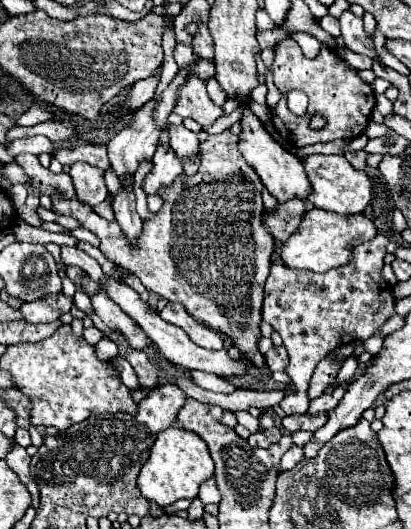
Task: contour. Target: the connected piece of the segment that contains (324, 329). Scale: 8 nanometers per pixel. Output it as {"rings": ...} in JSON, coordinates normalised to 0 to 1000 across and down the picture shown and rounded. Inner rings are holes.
{"rings":[[[715,376],[715,380],[696,380],[686,384],[681,391],[691,391],[691,410],[681,410],[681,395],[657,403],[647,399],[642,403],[642,425],[652,429],[652,437],[667,444],[672,452],[672,471],[667,471],[667,497],[657,505],[657,520],[647,527],[647,539],[642,539],[642,577],[637,577],[637,603],[647,611],[657,611],[676,629],[681,637],[691,641],[691,656],[701,660],[701,694],[696,694],[696,709],[706,713],[706,720],[715,724],[715,747],[696,750],[681,769],[701,781],[701,784],[735,784],[749,777],[749,750],[745,750],[745,739],[749,739],[749,728],[754,728],[754,716],[759,716],[759,705],[764,705],[764,694],[803,667],[813,664],[818,656],[827,652],[842,652],[852,645],[871,645],[871,641],[895,641],[905,637],[939,603],[949,603],[959,595],[959,561],[954,561],[954,543],[934,531],[929,524],[929,490],[939,482],[939,463],[944,463],[944,452],[920,440],[910,452],[900,452],[900,459],[871,459],[861,478],[856,478],[856,490],[852,490],[852,501],[832,501],[832,505],[813,507],[798,516],[749,516],[749,512],[720,512],[720,509],[701,509],[681,497],[681,467],[686,459],[725,433],[740,403],[745,403],[745,388],[740,380],[730,376]]]}

